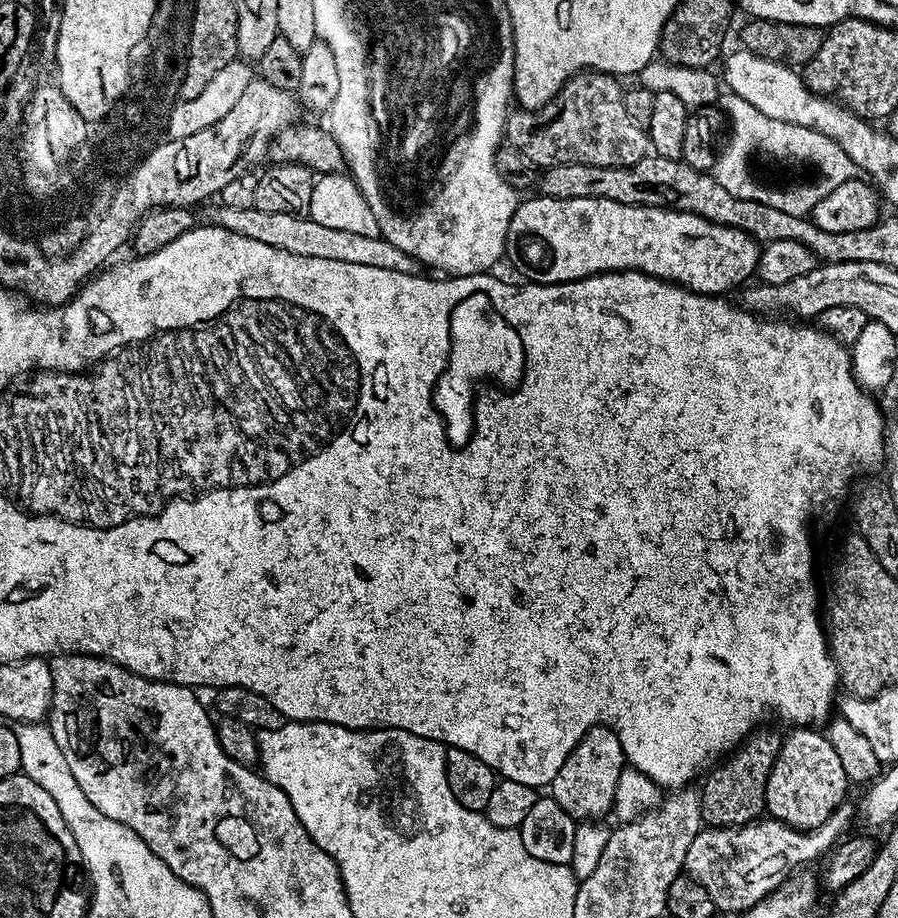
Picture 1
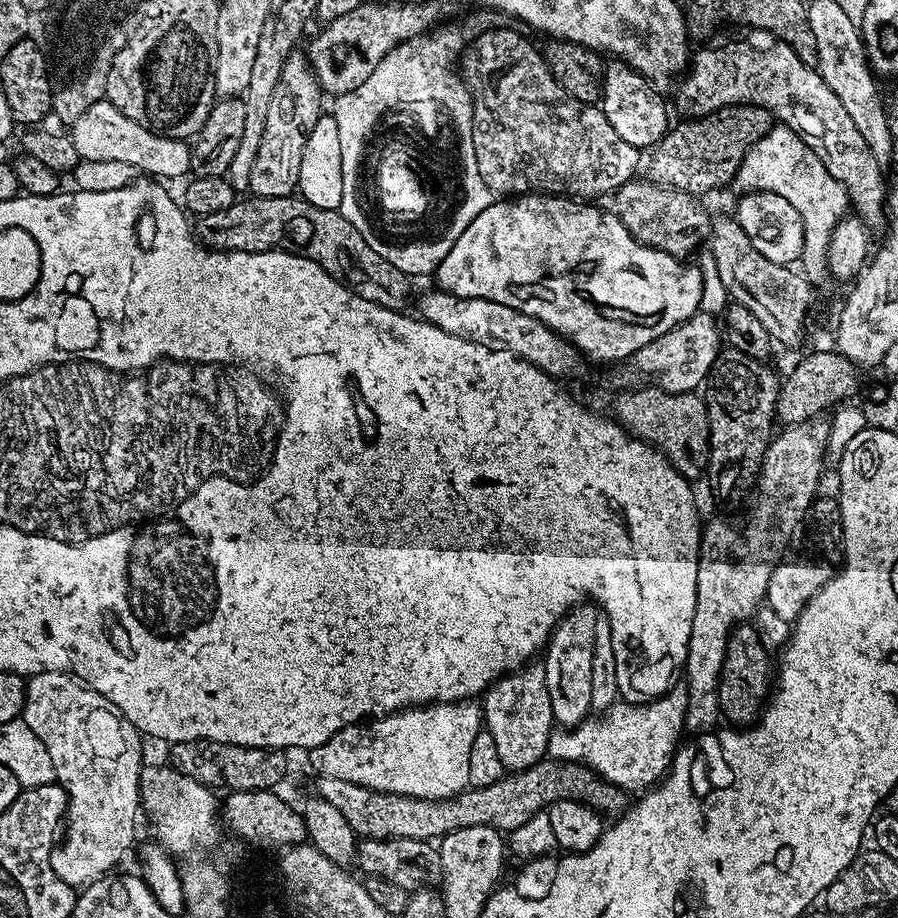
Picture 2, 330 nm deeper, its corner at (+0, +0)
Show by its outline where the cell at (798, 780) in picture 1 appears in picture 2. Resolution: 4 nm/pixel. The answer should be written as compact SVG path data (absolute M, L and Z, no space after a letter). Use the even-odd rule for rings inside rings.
M741 622L728 634L728 645L726 646L726 654L722 662L722 670L720 671L720 684L716 687L716 693L720 699L720 710L723 719L732 726L748 726L759 717L762 709L765 707L766 701L770 696L770 681L774 676L774 664L768 661L770 656L769 649L762 646L762 642L758 639L758 630L752 628L751 623Z

